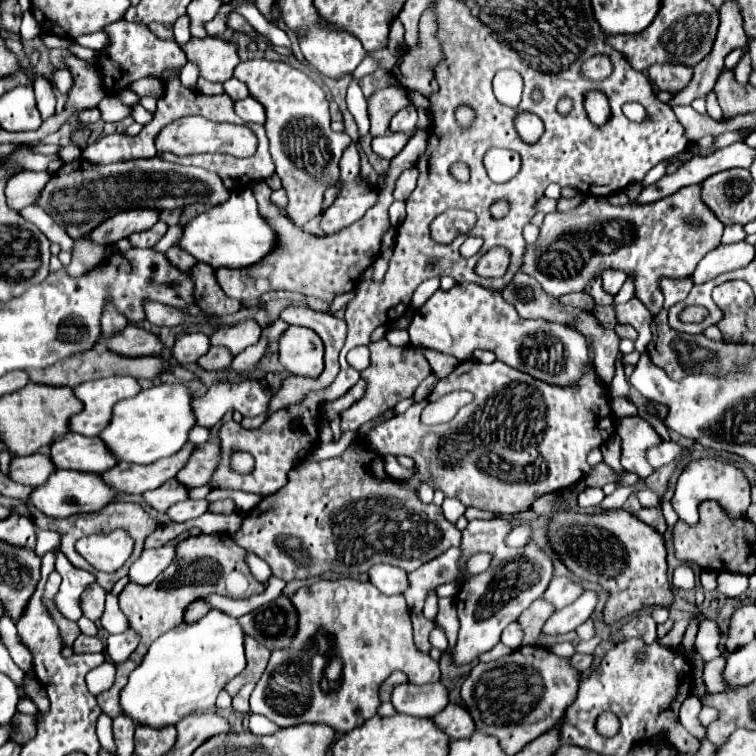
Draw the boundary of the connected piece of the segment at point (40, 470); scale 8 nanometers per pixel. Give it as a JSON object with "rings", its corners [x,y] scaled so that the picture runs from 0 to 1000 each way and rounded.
{"rings":[[[40,601],[40,603],[19,603],[13,608],[11,632],[21,635],[24,640],[34,643],[53,643],[61,638],[61,632],[71,624],[71,614],[66,611],[63,601]]]}

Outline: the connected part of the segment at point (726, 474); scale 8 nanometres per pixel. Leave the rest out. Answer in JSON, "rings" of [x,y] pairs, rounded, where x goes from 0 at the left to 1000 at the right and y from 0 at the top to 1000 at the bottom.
{"rings":[[[918,606],[905,616],[902,627],[897,630],[894,651],[886,664],[889,664],[889,672],[897,680],[897,685],[902,690],[918,696],[923,690],[923,667],[931,661],[947,661],[950,667],[955,667],[955,672],[960,672],[963,683],[987,683],[987,672],[992,667],[992,638],[979,619],[974,619],[958,608]]]}

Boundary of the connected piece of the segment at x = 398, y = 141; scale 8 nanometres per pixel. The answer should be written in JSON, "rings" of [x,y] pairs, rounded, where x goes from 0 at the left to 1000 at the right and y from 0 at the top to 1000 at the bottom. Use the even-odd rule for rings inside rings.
{"rings":[[[511,175],[508,180],[500,180],[500,183],[492,185],[492,198],[495,198],[503,209],[519,212],[519,209],[534,196],[537,188],[540,188],[540,180],[537,180],[537,177]]]}

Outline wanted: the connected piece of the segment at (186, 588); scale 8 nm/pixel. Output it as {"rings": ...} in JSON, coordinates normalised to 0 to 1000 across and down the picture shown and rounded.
{"rings":[[[280,704],[280,706],[262,706],[243,712],[233,722],[233,735],[228,746],[201,772],[193,775],[175,770],[167,772],[167,778],[159,783],[159,807],[169,815],[172,831],[185,839],[185,854],[172,865],[167,876],[156,878],[156,894],[148,910],[127,921],[135,942],[140,942],[146,950],[159,947],[156,918],[164,910],[172,889],[190,870],[198,852],[209,841],[214,841],[214,836],[222,836],[225,831],[233,831],[241,823],[249,799],[278,783],[288,783],[304,791],[328,791],[333,786],[349,783],[349,772],[339,770],[336,762],[331,759],[331,751],[325,751],[325,730],[307,717],[307,709],[302,704]]]}

